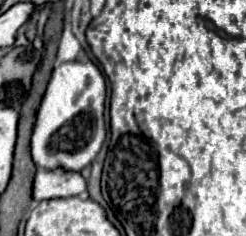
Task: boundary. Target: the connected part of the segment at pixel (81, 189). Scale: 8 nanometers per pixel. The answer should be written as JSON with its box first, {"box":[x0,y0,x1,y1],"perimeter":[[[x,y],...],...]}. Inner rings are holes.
{"box":[33,169,87,201],"perimeter":[[[37,169],[35,181],[33,181],[33,199],[45,201],[45,199],[59,199],[59,197],[75,197],[85,193],[87,183],[81,177],[81,173],[69,173],[63,169],[47,171]]]}

